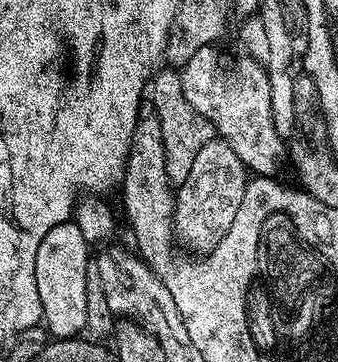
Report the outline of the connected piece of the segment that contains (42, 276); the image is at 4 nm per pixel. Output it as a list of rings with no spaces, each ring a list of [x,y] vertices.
[[[74,221],[58,224],[40,240],[40,248],[36,248],[36,292],[40,292],[40,308],[42,309],[41,325],[51,339],[77,338],[86,330],[88,320],[88,272],[92,268],[92,246],[84,240],[84,232]]]

